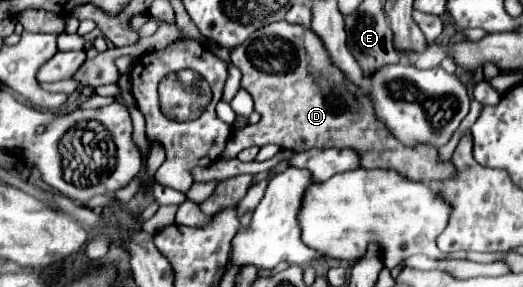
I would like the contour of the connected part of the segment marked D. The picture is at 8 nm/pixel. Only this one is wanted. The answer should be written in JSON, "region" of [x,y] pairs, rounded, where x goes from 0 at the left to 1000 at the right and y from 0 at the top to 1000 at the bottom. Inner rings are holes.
{"region":[[[547,73],[516,80],[493,108],[486,108],[463,157],[440,171],[444,220],[463,247],[463,310],[470,310],[486,345],[486,380],[501,401],[489,436],[470,436],[463,456],[447,456],[421,540],[424,561],[451,554],[451,540],[474,512],[501,512],[512,498],[535,505],[539,519],[627,519],[627,512],[669,512],[688,533],[688,582],[696,589],[761,589],[795,631],[853,631],[872,617],[872,582],[864,561],[841,561],[841,519],[818,498],[803,498],[795,512],[776,512],[765,484],[750,470],[750,456],[727,429],[715,387],[715,359],[700,303],[677,296],[631,206],[616,136],[593,101],[577,87],[554,87]]]}

